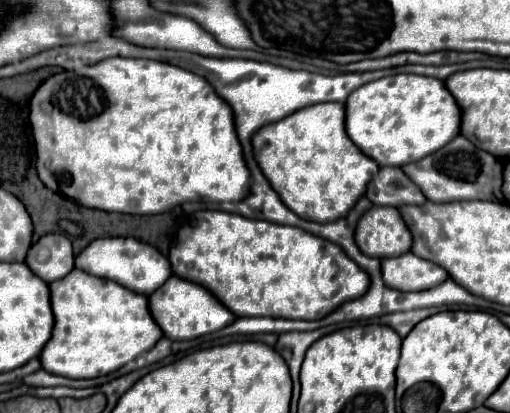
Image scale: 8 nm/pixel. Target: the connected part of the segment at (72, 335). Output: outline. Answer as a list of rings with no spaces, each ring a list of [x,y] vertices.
[[[74,269],[64,279],[50,283],[50,297],[52,297],[52,311],[56,323],[54,323],[52,339],[44,345],[40,353],[40,361],[42,367],[54,375],[62,375],[70,379],[94,379],[100,375],[114,373],[126,363],[138,359],[142,353],[150,351],[164,337],[164,333],[156,327],[152,313],[148,311],[146,295],[128,291],[126,287],[120,287],[114,281],[88,275],[80,269]]]

